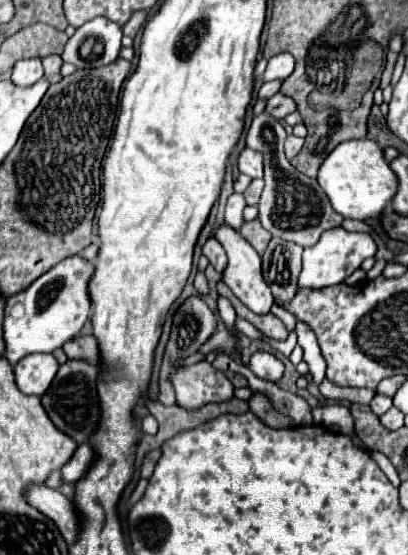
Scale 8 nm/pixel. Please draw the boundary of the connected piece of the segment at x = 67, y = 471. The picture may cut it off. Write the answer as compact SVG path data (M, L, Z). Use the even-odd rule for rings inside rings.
M88 442L80 444L72 458L62 466L62 482L76 482L82 478L82 474L88 470L90 462L94 460L94 450Z

